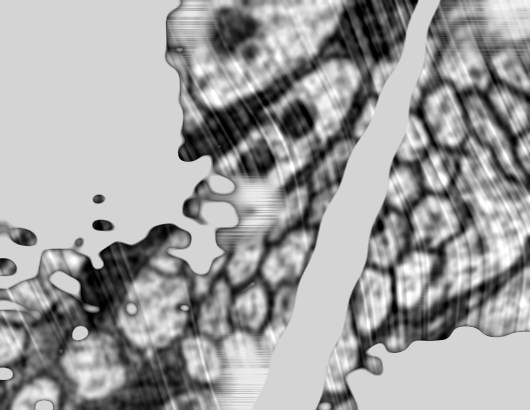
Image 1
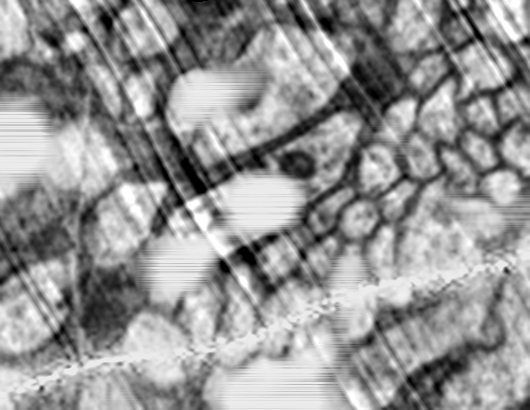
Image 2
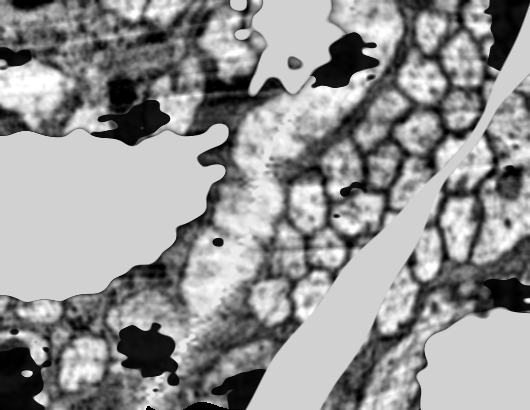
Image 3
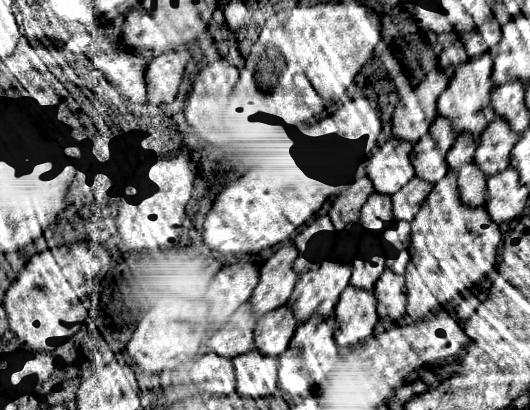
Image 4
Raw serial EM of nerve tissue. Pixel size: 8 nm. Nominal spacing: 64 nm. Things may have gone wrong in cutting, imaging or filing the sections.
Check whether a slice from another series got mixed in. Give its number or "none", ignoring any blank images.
none

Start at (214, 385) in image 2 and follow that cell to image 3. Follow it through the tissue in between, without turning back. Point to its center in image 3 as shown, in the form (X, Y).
(269, 296)

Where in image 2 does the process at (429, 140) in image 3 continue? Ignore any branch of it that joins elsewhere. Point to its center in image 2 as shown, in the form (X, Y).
(358, 219)

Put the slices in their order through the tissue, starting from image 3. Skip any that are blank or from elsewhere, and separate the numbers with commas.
3, 1, 4, 2

